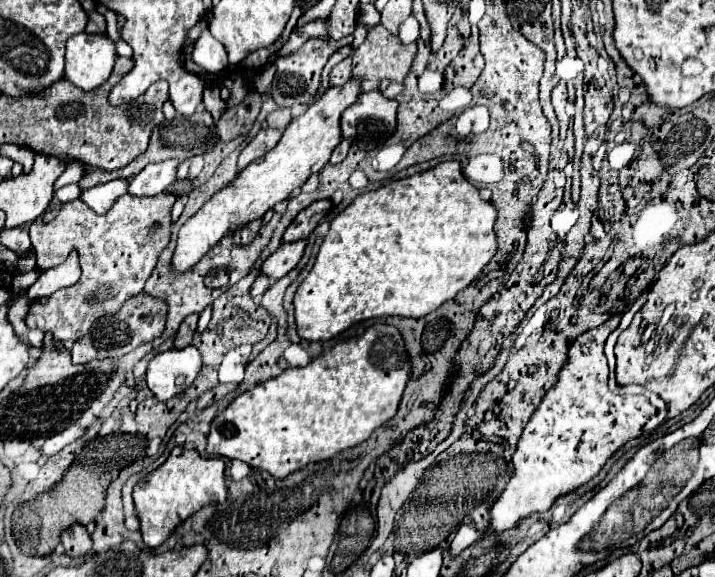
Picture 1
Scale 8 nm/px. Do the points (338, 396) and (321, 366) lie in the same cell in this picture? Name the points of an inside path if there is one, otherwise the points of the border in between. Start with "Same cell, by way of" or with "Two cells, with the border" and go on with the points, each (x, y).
Same cell, by way of (314, 390)

